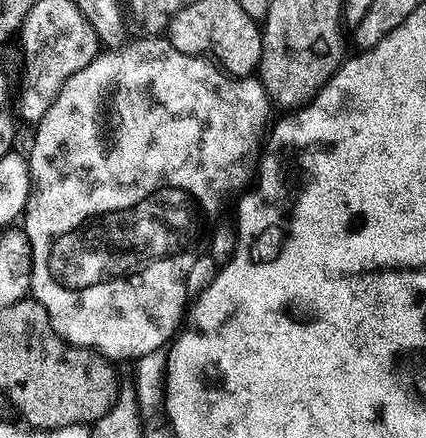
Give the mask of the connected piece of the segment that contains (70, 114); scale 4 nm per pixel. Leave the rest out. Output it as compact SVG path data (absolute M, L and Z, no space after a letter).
M142 37L139 43L132 43L121 49L103 50L91 63L84 65L84 69L80 69L80 73L68 77L65 85L58 90L56 101L52 101L52 109L48 109L48 113L44 113L44 117L37 123L35 131L38 132L34 135L34 144L31 145L30 151L28 150L28 162L30 164L33 190L30 192L30 200L26 202L26 210L24 212L24 224L26 223L26 225L24 225L24 232L31 247L30 291L33 298L37 299L40 305L44 305L44 309L52 321L52 329L56 329L56 333L61 339L65 339L67 343L75 343L78 347L87 347L93 351L99 351L105 359L111 361L137 361L140 357L152 353L154 349L166 347L177 336L180 328L183 326L184 316L188 310L188 294L186 292L188 271L195 264L196 259L207 250L214 227L217 226L220 216L223 214L221 212L222 194L225 193L226 186L230 183L230 174L233 171L246 171L249 167L251 170L255 166L256 160L260 155L260 148L263 146L268 134L268 124L271 122L270 107L272 108L272 100L267 95L266 86L262 84L261 78L228 75L217 63L201 55L180 53L180 49L176 49L162 37Z

